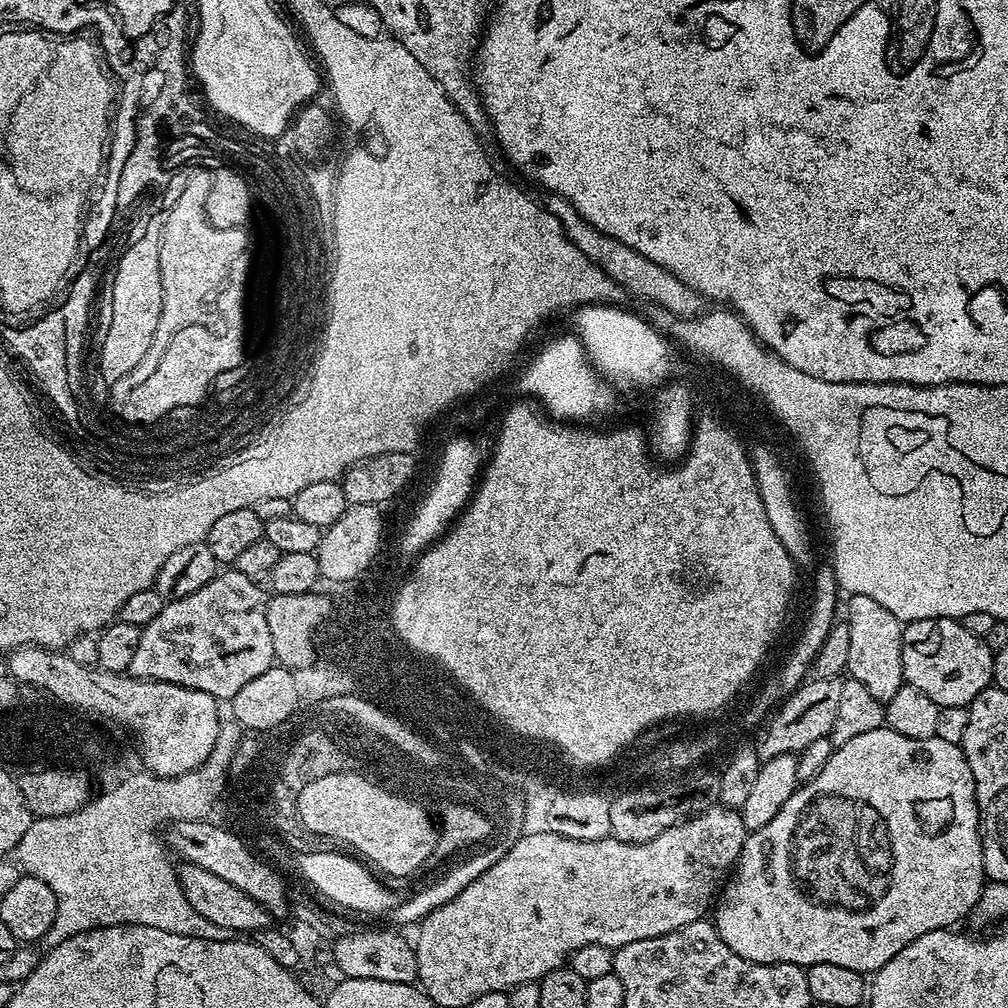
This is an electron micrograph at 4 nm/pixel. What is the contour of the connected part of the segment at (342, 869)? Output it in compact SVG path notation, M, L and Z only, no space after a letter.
M275 833L262 835L259 840L251 841L251 848L257 855L263 855L268 863L277 869L298 870L322 895L334 903L354 912L378 914L392 910L398 903L388 890L378 890L378 882L371 872L360 863L344 854L327 850L324 853L296 853Z

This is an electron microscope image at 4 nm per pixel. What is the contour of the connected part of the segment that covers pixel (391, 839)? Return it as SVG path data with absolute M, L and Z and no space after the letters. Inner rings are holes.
M358 773L327 774L326 778L320 778L295 793L294 799L295 812L308 833L323 836L329 841L345 840L350 847L361 852L359 853L361 857L369 856L381 868L385 877L390 878L393 872L413 872L412 868L417 864L418 858L426 855L427 848L432 848L430 842L432 828L424 824L424 812L412 808L407 802L392 800L391 794L376 792L374 786L366 783L364 776Z

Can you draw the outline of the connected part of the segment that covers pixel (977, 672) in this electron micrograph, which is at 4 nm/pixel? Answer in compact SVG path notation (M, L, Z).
M939 616L937 620L934 618L926 618L925 620L910 620L903 625L904 633L902 634L902 670L906 683L914 686L918 690L922 690L922 694L926 694L926 698L930 698L940 708L949 708L950 706L962 706L967 708L974 698L978 698L978 694L982 694L982 690L986 690L992 684L992 662L994 653L987 643L981 637L970 634L970 630L966 630L966 626L962 626L959 619L950 616Z

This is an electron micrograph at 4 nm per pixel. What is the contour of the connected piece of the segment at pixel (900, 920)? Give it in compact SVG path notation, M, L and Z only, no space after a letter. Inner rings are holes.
M885 726L869 730L867 734L858 734L858 738L850 738L850 742L839 745L826 766L822 766L812 780L803 781L796 792L790 794L786 806L782 806L782 810L770 818L770 822L749 831L740 851L740 859L719 893L714 908L714 923L726 946L730 946L734 954L755 964L798 964L807 970L811 964L830 962L834 966L850 966L850 970L861 974L874 974L886 966L886 962L890 962L898 950L906 950L914 938L922 938L922 934L930 930L952 928L959 925L956 923L963 916L964 919L971 917L972 908L978 902L985 883L976 783L974 774L970 774L963 747L954 742L942 742L942 738L936 735L921 740L906 738L906 734L898 734Z

